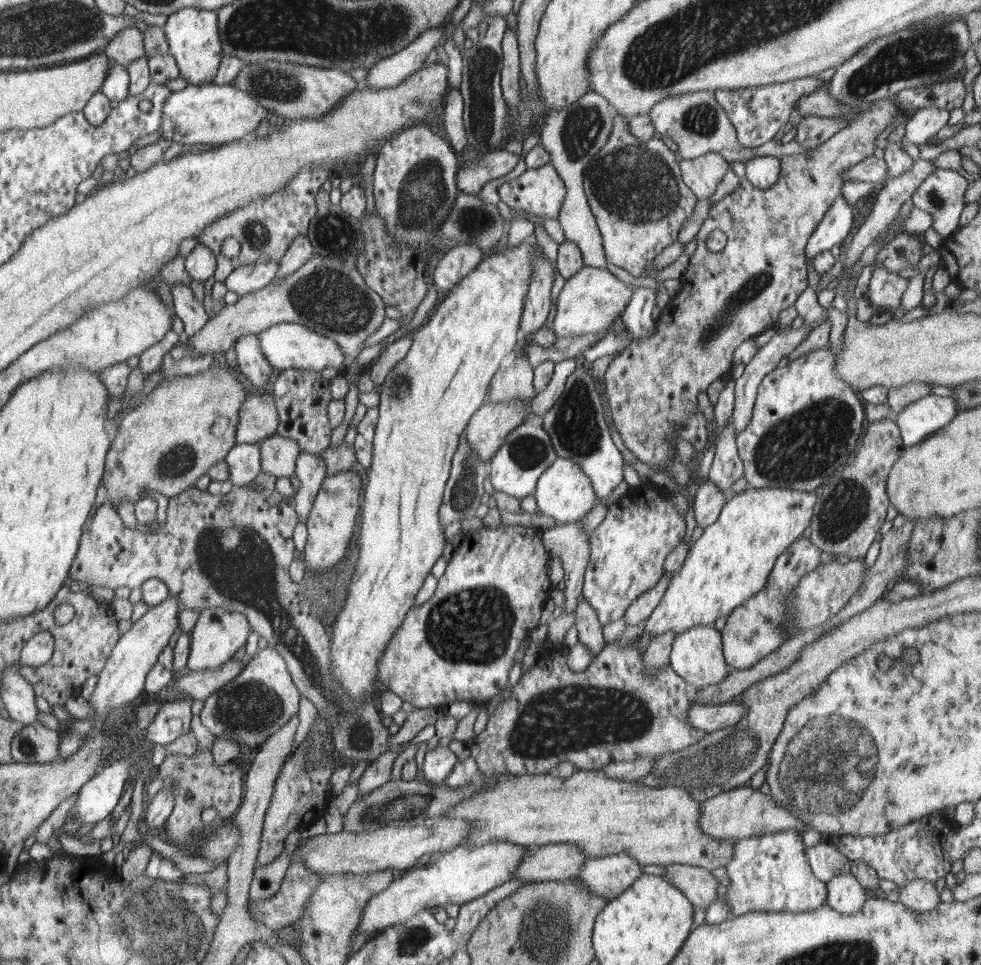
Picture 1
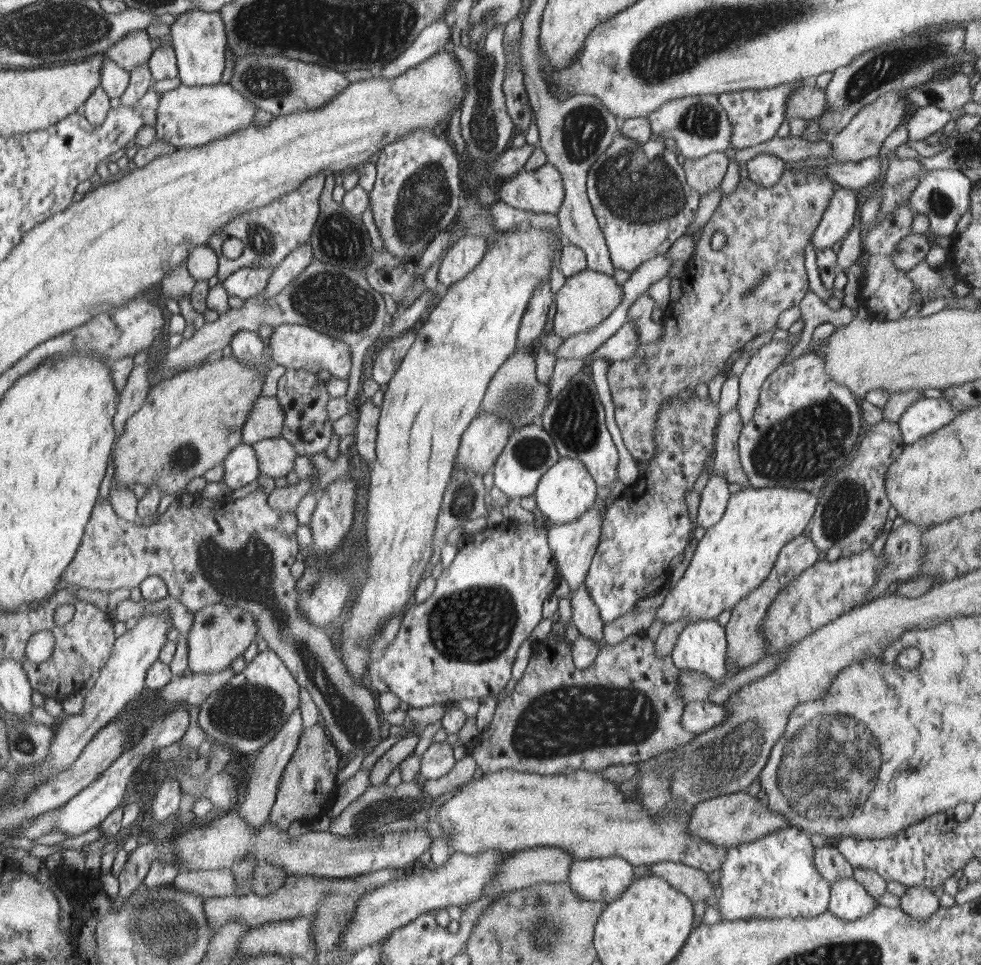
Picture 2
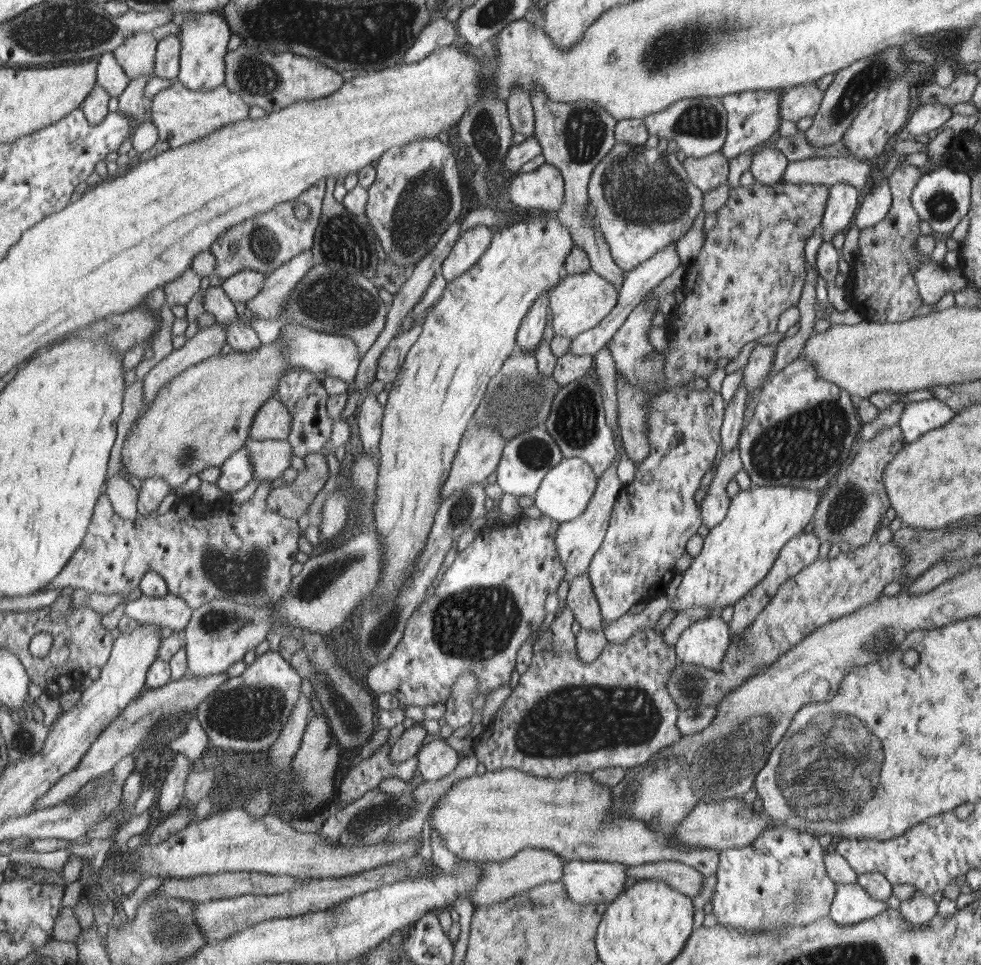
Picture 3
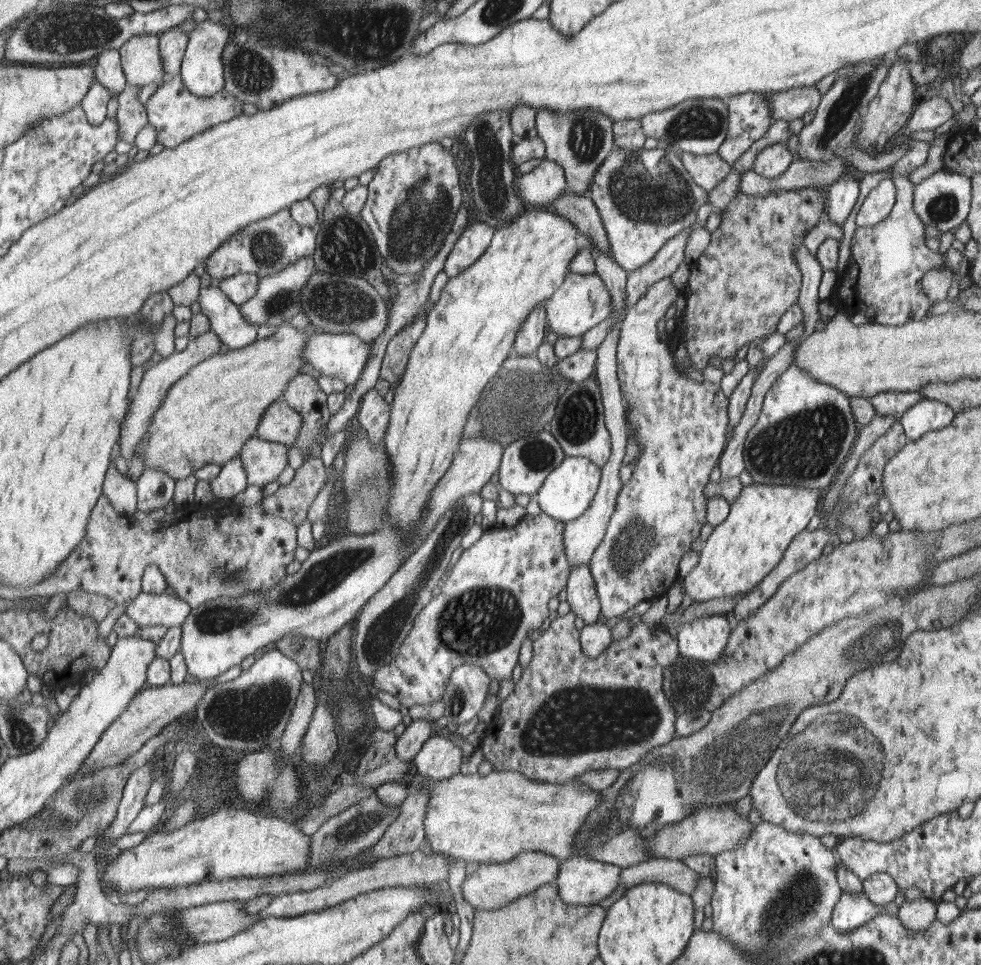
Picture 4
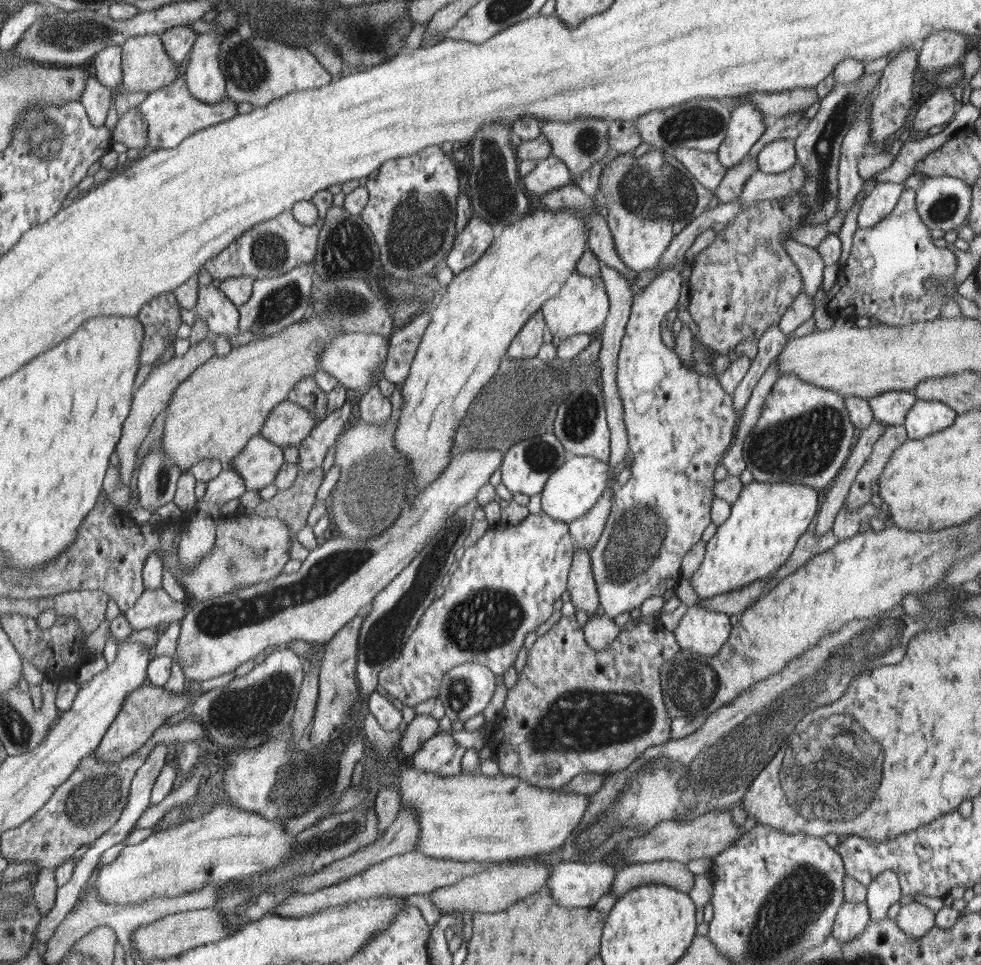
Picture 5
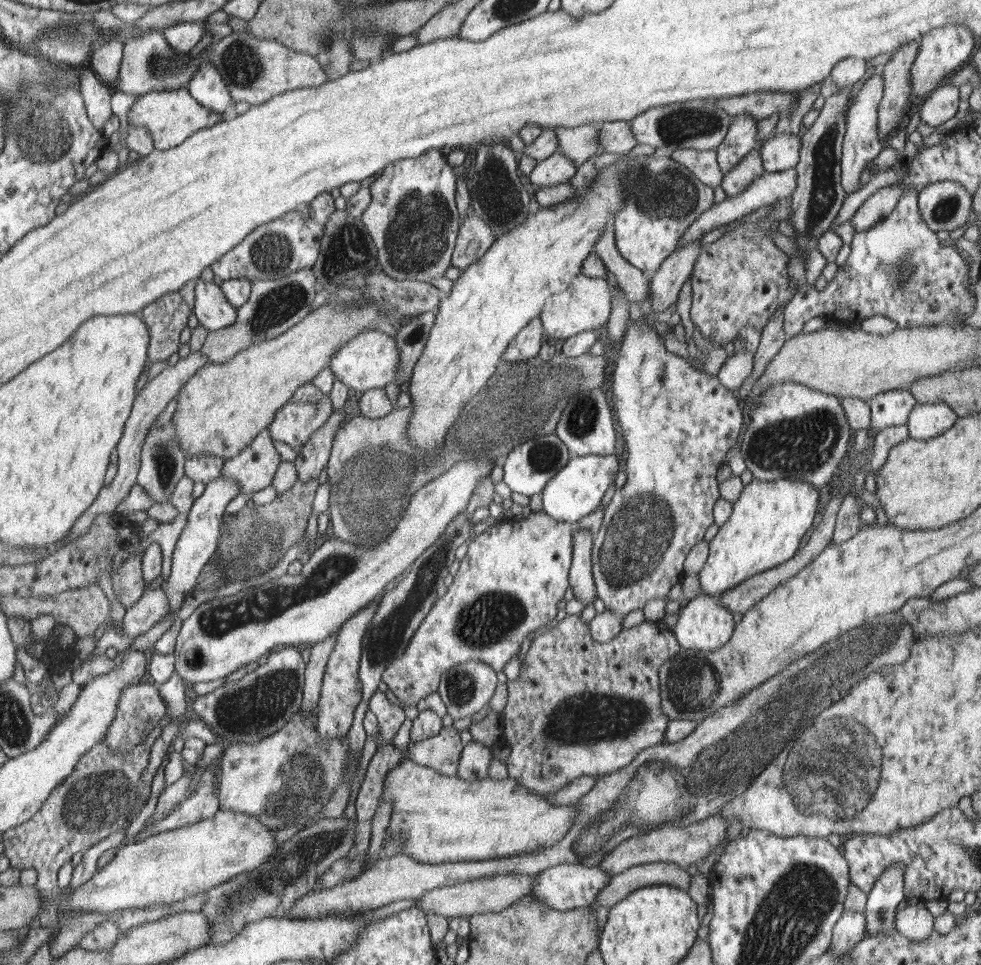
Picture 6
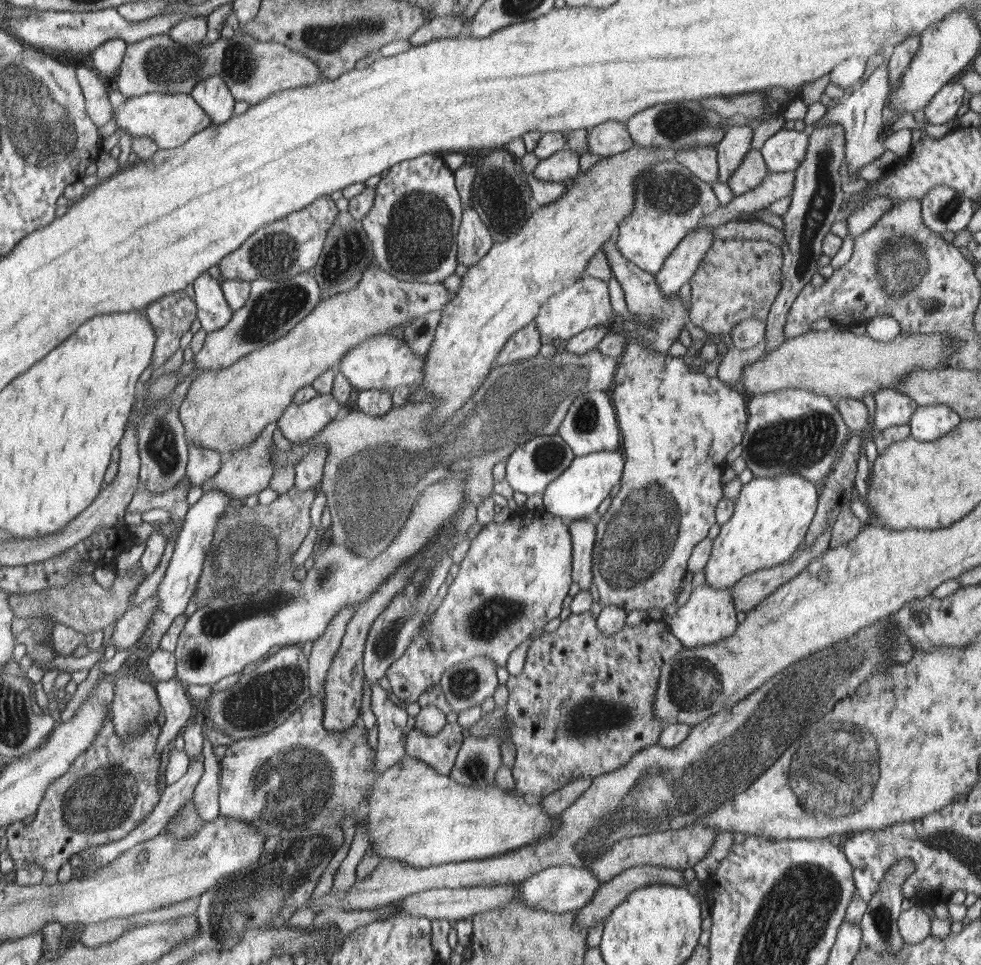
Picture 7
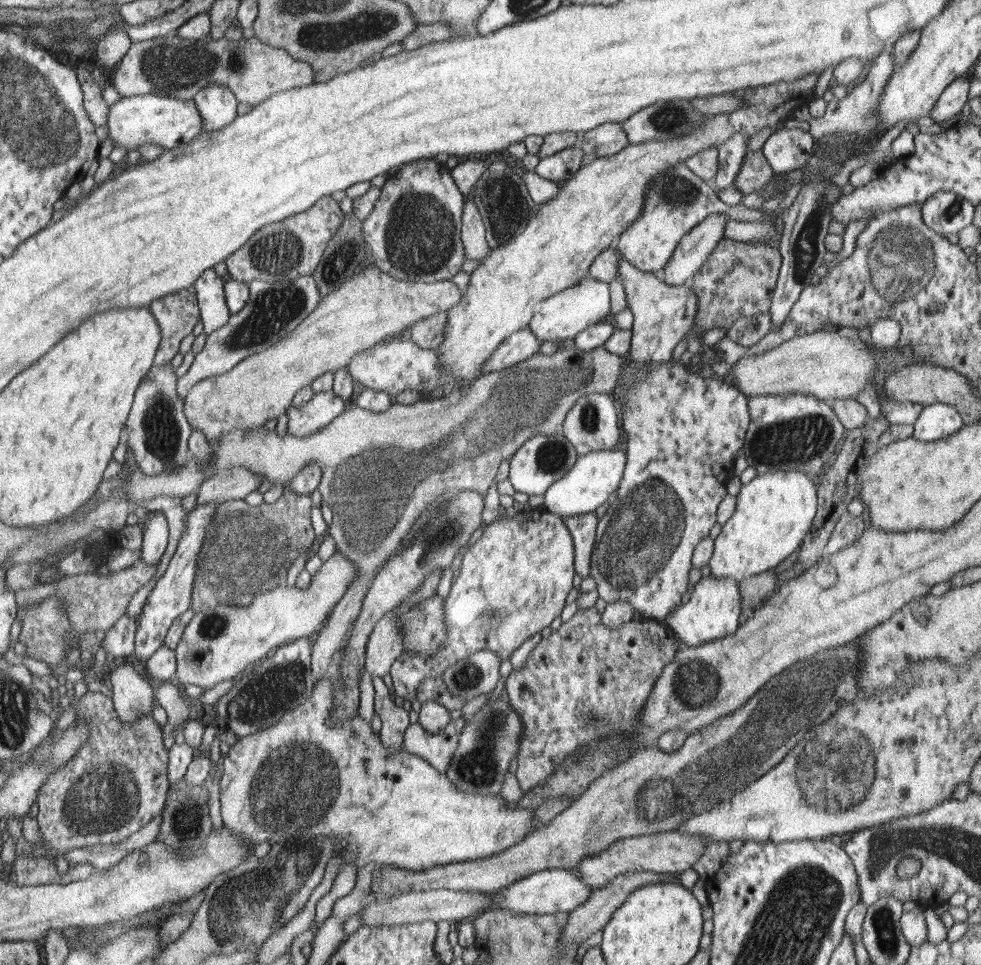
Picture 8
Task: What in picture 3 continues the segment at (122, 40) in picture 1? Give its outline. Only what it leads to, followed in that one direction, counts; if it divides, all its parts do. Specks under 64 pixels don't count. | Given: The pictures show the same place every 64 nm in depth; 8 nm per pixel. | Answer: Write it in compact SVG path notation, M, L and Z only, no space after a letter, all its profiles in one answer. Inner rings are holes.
M143 31L126 38L112 53L130 80L140 75L148 75L153 78L156 76L154 61L157 60L157 44L152 33Z

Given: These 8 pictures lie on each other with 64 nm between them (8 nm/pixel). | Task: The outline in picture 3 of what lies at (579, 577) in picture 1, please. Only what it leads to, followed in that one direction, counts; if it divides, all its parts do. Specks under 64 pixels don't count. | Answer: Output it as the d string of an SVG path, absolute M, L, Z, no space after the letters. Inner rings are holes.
M614 466L614 468L610 468L602 474L602 477L597 482L597 490L589 502L588 509L581 517L558 525L558 533L554 537L554 542L557 543L558 554L561 555L561 560L565 563L568 580L574 580L580 574L587 572L595 552L604 540L611 513L614 505L617 504L617 496L623 488L616 470L617 466Z

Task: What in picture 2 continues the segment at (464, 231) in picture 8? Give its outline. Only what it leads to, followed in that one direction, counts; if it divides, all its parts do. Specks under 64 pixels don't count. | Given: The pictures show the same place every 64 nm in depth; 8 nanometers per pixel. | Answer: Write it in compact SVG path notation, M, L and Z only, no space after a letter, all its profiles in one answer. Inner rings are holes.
M483 236L460 238L440 264L438 283L449 287L465 278L482 261L489 246Z

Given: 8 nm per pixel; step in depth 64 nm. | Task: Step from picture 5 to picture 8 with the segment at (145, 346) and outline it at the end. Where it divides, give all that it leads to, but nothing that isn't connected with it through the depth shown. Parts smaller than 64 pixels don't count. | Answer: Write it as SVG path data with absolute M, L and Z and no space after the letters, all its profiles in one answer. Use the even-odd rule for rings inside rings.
M182 289L152 302L149 310L153 318L158 320L162 332L154 365L166 365L179 352L181 340L192 333L196 323L201 320L200 304L196 295Z

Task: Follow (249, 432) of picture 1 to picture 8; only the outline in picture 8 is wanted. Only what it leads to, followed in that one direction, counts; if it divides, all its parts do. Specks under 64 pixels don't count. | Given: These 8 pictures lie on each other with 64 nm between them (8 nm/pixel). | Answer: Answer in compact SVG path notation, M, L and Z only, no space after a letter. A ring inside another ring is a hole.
M332 389L315 393L306 404L300 407L289 407L287 430L296 438L318 433L341 416L346 407L348 403Z

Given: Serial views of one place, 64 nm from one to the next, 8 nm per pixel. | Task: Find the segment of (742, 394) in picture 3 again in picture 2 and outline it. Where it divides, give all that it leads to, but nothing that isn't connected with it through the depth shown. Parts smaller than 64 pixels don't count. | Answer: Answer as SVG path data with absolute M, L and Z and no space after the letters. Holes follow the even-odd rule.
M736 404L734 410L722 416L721 424L718 425L718 442L711 474L724 476L728 485L736 483L741 488L748 488L750 482L739 457L738 441L742 427L742 418Z

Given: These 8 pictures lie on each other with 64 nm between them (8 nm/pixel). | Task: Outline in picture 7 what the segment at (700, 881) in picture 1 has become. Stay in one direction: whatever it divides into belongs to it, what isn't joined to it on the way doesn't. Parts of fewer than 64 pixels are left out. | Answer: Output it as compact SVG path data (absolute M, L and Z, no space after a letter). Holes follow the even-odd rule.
M638 865L630 867L625 872L617 874L612 881L601 884L598 888L597 894L594 894L593 900L589 902L584 908L576 910L576 924L574 927L582 927L588 932L589 928L595 926L600 922L604 922L610 913L620 905L626 897L636 889L641 889L650 885L672 885L672 886L686 886L684 881L683 870L674 869L670 867L660 867L654 865Z

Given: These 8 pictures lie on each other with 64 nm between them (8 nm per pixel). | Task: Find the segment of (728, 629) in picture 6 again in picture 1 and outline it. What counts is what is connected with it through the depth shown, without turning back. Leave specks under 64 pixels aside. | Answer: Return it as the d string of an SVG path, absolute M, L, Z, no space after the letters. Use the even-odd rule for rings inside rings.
M714 624L694 626L694 628L676 635L669 656L669 664L672 666L672 670L677 671L685 679L686 683L699 690L725 680L728 676L728 666L724 662L724 657L722 632L718 631Z

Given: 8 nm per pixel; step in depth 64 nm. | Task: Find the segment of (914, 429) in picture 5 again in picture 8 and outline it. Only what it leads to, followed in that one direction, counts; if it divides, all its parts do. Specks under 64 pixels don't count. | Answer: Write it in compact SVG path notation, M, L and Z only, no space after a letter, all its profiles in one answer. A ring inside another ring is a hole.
M944 403L925 405L912 424L912 437L924 442L937 441L954 434L964 424L961 414L953 406Z

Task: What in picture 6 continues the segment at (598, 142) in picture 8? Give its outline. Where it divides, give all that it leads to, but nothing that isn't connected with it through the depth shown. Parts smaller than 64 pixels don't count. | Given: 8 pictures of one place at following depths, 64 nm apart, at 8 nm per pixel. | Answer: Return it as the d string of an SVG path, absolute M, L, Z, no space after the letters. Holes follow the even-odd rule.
M606 121L602 123L598 139L602 145L602 152L616 152L618 156L625 155L637 144L632 127L630 127L630 121Z

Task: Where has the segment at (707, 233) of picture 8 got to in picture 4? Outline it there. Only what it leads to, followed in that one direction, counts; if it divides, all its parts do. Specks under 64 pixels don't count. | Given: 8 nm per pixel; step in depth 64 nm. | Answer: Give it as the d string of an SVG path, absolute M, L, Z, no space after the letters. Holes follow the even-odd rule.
M670 277L657 281L636 305L629 308L620 327L620 341L616 345L617 378L627 406L629 433L640 443L642 452L632 463L632 477L623 484L615 516L589 562L601 612L606 618L623 616L644 598L660 596L672 586L678 574L678 562L691 548L692 540L700 536L704 522L708 522L706 510L709 504L706 504L704 487L708 485L708 476L716 468L718 458L721 458L728 437L729 396L718 384L709 381L700 384L688 380L684 373L678 373L671 347L660 341L658 321L681 291L670 281Z

